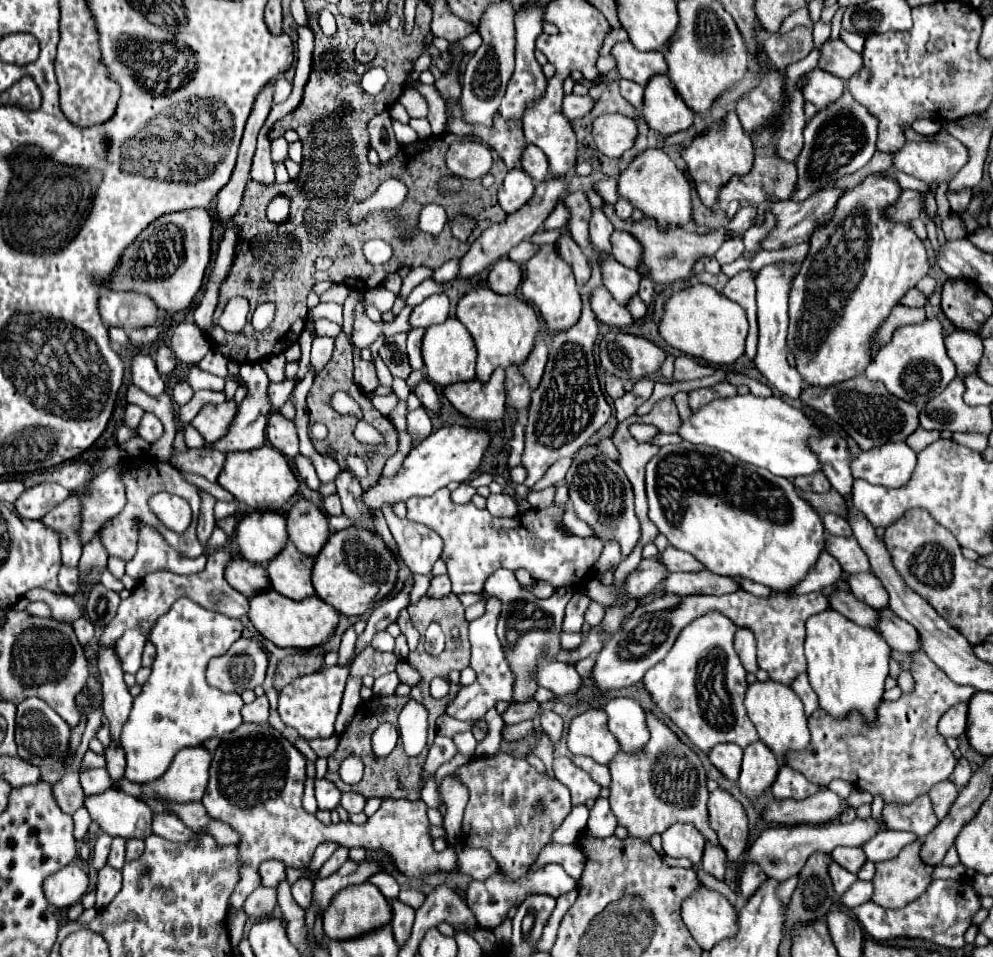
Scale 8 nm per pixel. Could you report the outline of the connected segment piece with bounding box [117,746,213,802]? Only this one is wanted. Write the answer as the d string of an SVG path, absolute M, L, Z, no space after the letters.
M187 746L183 750L179 750L179 754L175 754L171 770L167 770L167 774L163 778L159 778L159 782L151 782L151 784L133 784L127 782L127 778L119 780L119 788L127 794L133 796L147 796L147 798L169 798L169 800L177 800L177 802L189 802L189 800L201 800L209 782L209 766L211 766L211 752L205 746Z

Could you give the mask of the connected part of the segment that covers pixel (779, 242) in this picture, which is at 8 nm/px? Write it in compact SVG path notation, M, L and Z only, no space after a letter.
M827 186L827 190L819 190L807 198L807 202L777 202L771 204L769 210L775 216L775 228L761 242L759 250L781 250L801 242L809 242L809 236L819 226L823 214L829 214L835 208L835 202L843 190L835 186Z

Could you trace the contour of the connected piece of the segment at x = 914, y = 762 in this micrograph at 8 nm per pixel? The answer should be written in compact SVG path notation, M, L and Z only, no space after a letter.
M921 650L915 652L913 658L913 694L903 694L895 702L879 702L877 720L867 726L857 710L851 710L847 718L833 718L823 708L817 708L809 718L809 746L803 752L785 754L781 762L801 772L813 784L829 784L841 778L873 796L881 794L885 802L913 802L919 794L927 794L937 782L947 780L955 768L955 758L945 746L945 738L937 732L937 722L953 704L969 702L973 690L971 686L951 682Z

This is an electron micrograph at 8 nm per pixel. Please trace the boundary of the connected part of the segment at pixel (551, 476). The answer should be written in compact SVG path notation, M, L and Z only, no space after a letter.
M561 458L561 460L557 460L557 462L547 470L547 474L545 474L530 490L543 490L547 488L547 486L553 486L555 482L563 480L565 474L567 474L567 470L569 470L569 466L571 466L571 462L573 462L573 458Z

